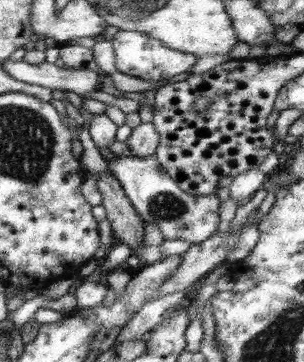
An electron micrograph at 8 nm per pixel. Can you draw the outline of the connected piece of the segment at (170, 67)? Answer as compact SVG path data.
M119 30L111 41L115 50L115 67L120 72L130 74L130 76L141 80L157 82L170 79L176 74L190 71L190 68L196 64L196 57L192 54L174 50L173 47L166 46L161 39L146 33Z

